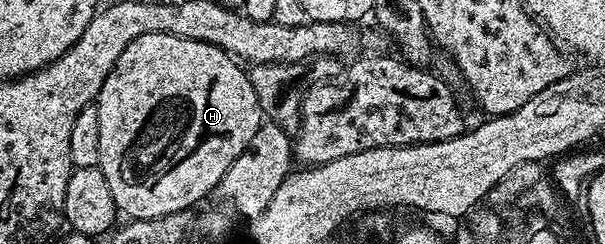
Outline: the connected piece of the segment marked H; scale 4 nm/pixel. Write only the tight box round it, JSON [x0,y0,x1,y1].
[97,34,265,219]

